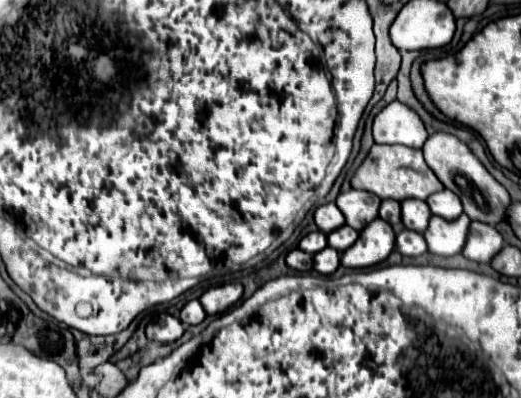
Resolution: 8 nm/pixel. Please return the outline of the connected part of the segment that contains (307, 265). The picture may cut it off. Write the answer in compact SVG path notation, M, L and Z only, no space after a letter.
M293 249L289 255L287 255L287 265L295 271L301 271L301 273L309 273L313 269L313 255L309 253L303 253L301 249Z

